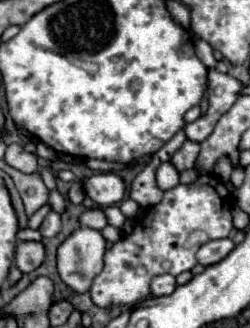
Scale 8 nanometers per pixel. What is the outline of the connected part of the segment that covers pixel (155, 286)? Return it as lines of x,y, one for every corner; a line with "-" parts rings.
160,274
160,276
156,276
156,278
152,280
150,288
152,288
152,294
154,294
154,296
166,296
166,294
172,294
172,292
174,292
176,280
174,280
174,276
170,276
170,274

